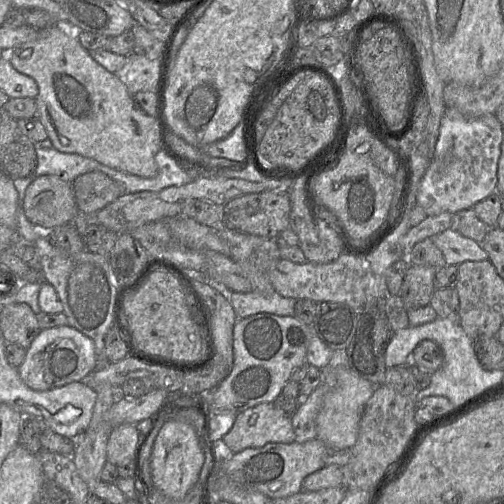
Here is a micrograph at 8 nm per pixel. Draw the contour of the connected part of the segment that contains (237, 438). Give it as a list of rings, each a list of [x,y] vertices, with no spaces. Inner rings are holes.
[[[269,402],[237,413],[231,430],[222,440],[231,452],[238,453],[268,443],[290,444],[295,438],[291,417]]]

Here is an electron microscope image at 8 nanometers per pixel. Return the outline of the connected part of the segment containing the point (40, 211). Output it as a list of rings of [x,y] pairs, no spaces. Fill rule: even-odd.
[[[56,175],[34,179],[25,191],[21,208],[32,224],[45,228],[72,224],[79,212],[72,182]]]

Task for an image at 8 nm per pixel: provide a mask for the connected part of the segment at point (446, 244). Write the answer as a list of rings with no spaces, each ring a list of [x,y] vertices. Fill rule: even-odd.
[[[452,228],[432,237],[443,253],[447,265],[459,265],[466,261],[483,261],[488,253],[476,241],[461,235]]]

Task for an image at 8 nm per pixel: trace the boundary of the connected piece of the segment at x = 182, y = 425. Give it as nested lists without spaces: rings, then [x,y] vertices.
[[[170,419],[158,432],[152,447],[150,460],[152,483],[166,497],[183,499],[201,480],[204,461],[205,455],[195,428],[189,423]]]

